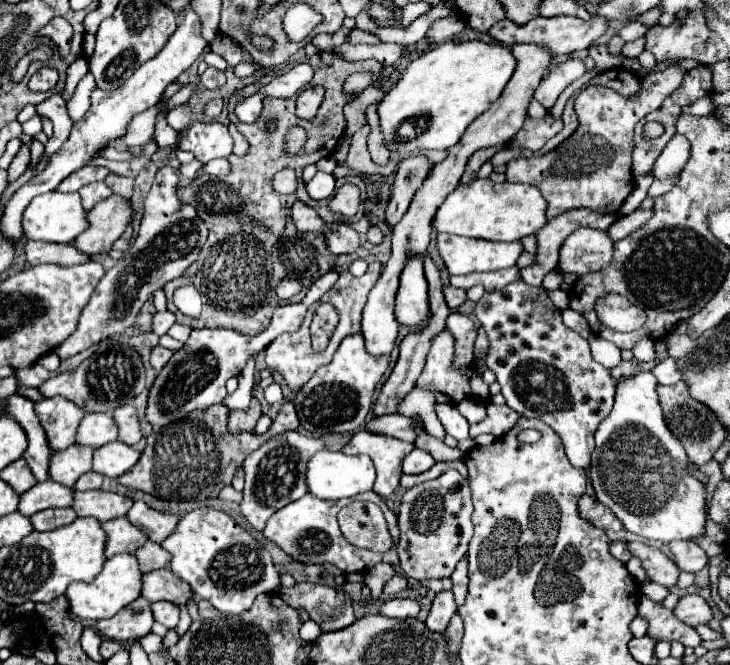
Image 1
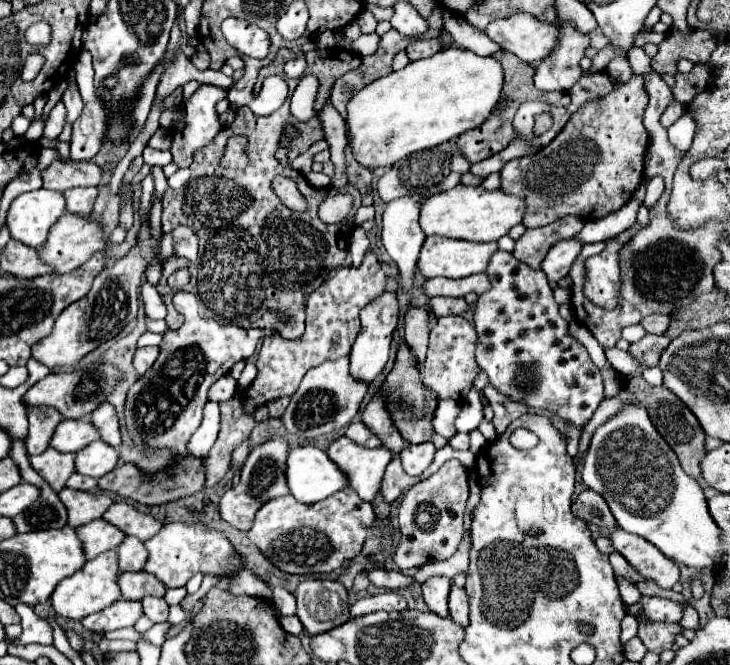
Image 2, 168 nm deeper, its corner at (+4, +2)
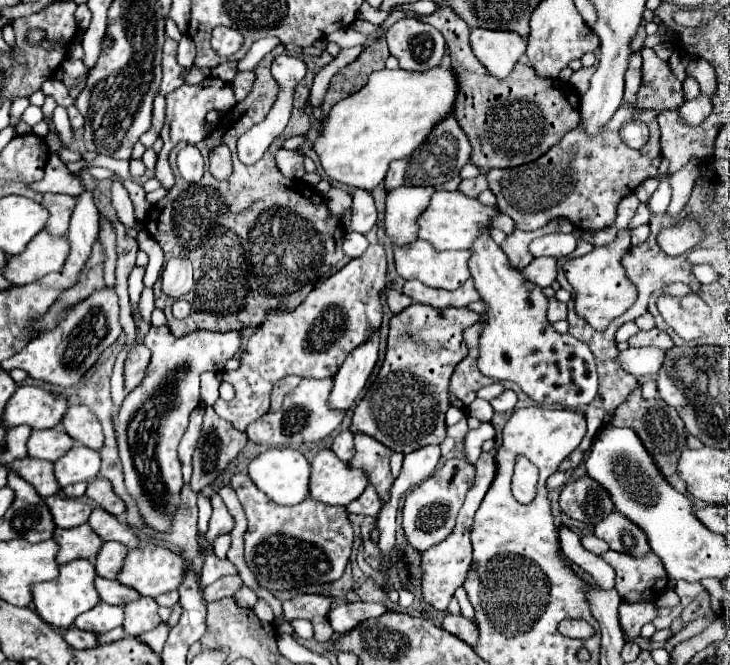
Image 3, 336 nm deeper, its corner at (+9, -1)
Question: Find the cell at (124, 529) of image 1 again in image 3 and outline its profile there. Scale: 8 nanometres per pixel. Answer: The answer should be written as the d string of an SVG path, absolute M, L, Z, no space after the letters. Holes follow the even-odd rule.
M84 523L82 527L72 527L72 529L56 529L54 531L54 541L60 545L58 551L58 563L70 563L76 559L96 559L102 539L94 535L92 527Z

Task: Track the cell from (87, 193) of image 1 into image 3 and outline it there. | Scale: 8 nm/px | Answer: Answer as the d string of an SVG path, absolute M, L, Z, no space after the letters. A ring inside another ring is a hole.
M46 193L42 199L42 205L50 211L50 219L46 223L46 229L54 235L66 235L68 221L70 221L74 205L76 205L76 197Z

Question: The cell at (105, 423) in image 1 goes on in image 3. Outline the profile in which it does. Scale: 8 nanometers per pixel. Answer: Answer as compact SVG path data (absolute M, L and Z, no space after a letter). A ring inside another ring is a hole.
M60 427L32 431L28 439L28 455L30 457L48 455L48 457L36 457L36 459L56 461L62 455L66 455L66 451L70 451L72 445L74 445L74 439L70 439L70 435L66 435L66 431Z

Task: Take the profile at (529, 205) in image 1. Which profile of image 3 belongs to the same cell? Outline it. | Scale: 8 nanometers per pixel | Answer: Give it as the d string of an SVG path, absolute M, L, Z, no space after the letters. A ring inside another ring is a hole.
M438 189L424 215L420 217L420 239L430 241L438 251L446 249L470 249L474 241L484 233L492 229L492 219L498 215L496 205L482 205L478 199L466 197L460 191L442 191Z

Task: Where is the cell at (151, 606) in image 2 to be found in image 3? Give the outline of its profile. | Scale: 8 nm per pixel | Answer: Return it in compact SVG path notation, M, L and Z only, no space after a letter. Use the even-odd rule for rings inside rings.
M140 597L138 601L132 601L124 605L124 629L128 635L136 637L142 631L152 631L160 625L158 617L158 603L152 597Z

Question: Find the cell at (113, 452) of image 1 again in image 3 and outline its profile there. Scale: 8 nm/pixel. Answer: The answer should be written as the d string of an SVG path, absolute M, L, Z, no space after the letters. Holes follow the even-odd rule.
M74 445L64 457L54 463L56 479L60 487L72 485L78 481L92 481L100 473L100 455L98 451L90 451L90 447Z

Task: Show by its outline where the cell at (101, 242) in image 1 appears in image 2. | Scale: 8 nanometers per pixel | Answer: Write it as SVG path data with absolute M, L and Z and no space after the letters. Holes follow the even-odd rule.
M67 212L55 226L51 226L43 248L39 248L39 258L61 274L79 268L91 254L103 248L103 228L95 228L89 218L79 218Z

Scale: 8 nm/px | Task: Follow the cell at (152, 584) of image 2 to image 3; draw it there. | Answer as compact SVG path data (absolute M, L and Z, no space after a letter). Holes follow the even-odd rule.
M96 577L96 587L98 587L102 601L104 601L104 597L108 597L106 603L110 603L110 605L126 605L134 599L140 599L138 591L134 591L132 587L124 587L122 583L110 581L104 577Z

